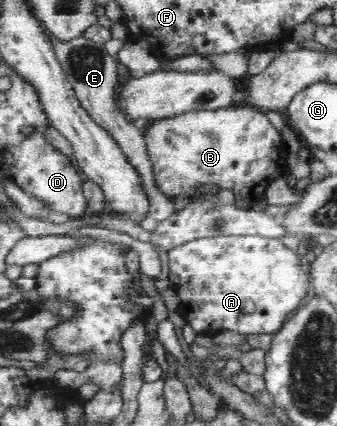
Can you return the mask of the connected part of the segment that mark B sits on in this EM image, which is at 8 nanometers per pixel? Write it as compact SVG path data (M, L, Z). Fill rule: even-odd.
M240 100L218 110L185 111L150 121L144 140L148 158L151 160L151 177L155 182L155 189L171 202L177 195L184 195L186 201L190 201L201 185L217 185L219 189L231 189L235 194L235 201L254 204L264 199L269 183L290 172L287 166L288 151L281 132L270 122L266 112L254 104Z

